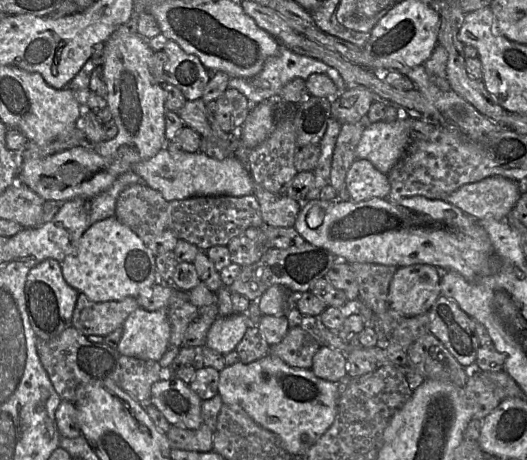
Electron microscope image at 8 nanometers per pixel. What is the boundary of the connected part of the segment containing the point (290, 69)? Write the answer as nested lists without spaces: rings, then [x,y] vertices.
[[[282,47],[277,55],[265,61],[262,70],[257,75],[251,78],[231,78],[228,88],[239,91],[249,100],[251,106],[255,106],[268,99],[278,99],[278,94],[286,83],[294,78],[301,78],[305,81],[313,73],[328,75],[338,89],[337,95],[341,95],[347,89],[344,79],[335,68],[317,58],[297,54]]]

